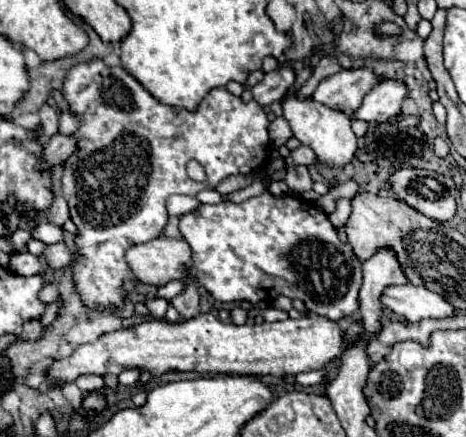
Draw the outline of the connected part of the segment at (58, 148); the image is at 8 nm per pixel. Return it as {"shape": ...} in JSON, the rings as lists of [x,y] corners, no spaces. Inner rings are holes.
{"shape":[[[57,133],[47,143],[43,143],[43,157],[39,159],[37,169],[39,171],[53,169],[55,165],[63,163],[75,149],[77,149],[77,141],[73,137],[63,137]]]}

